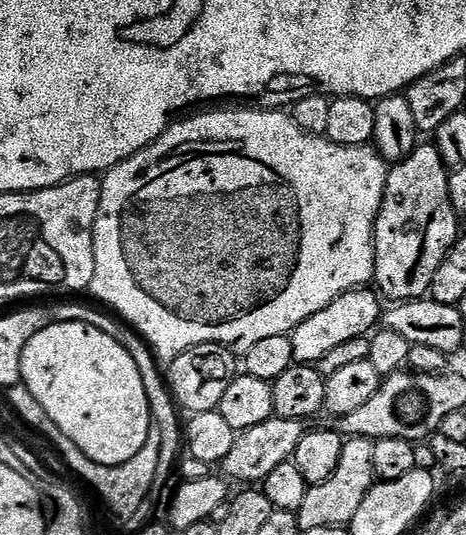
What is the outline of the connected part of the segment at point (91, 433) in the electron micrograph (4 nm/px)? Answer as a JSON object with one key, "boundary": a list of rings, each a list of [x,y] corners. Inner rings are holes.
{"boundary":[[[59,322],[45,328],[41,332],[37,332],[23,350],[20,356],[20,362],[17,365],[18,372],[23,373],[21,382],[27,386],[29,392],[33,394],[33,399],[45,410],[49,419],[57,424],[57,428],[64,433],[89,458],[91,462],[99,465],[121,465],[125,464],[141,451],[144,447],[146,438],[153,425],[153,411],[149,408],[149,396],[145,396],[145,384],[141,380],[141,372],[137,372],[137,364],[133,360],[133,356],[129,356],[129,352],[125,350],[122,343],[113,336],[106,335],[105,332],[83,322]]]}

